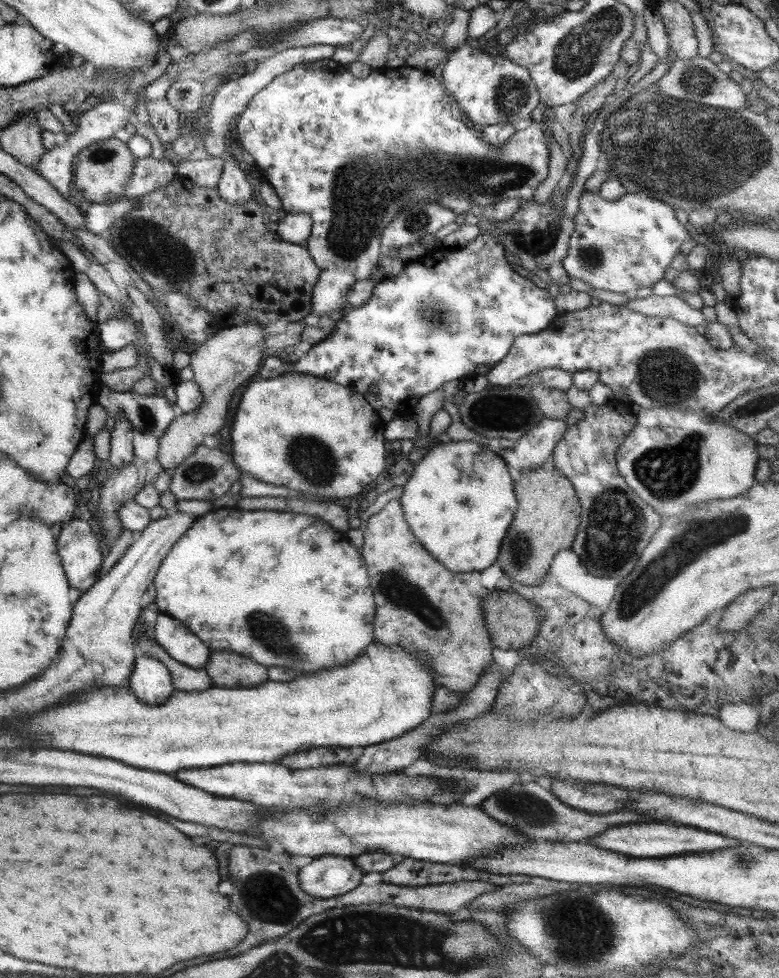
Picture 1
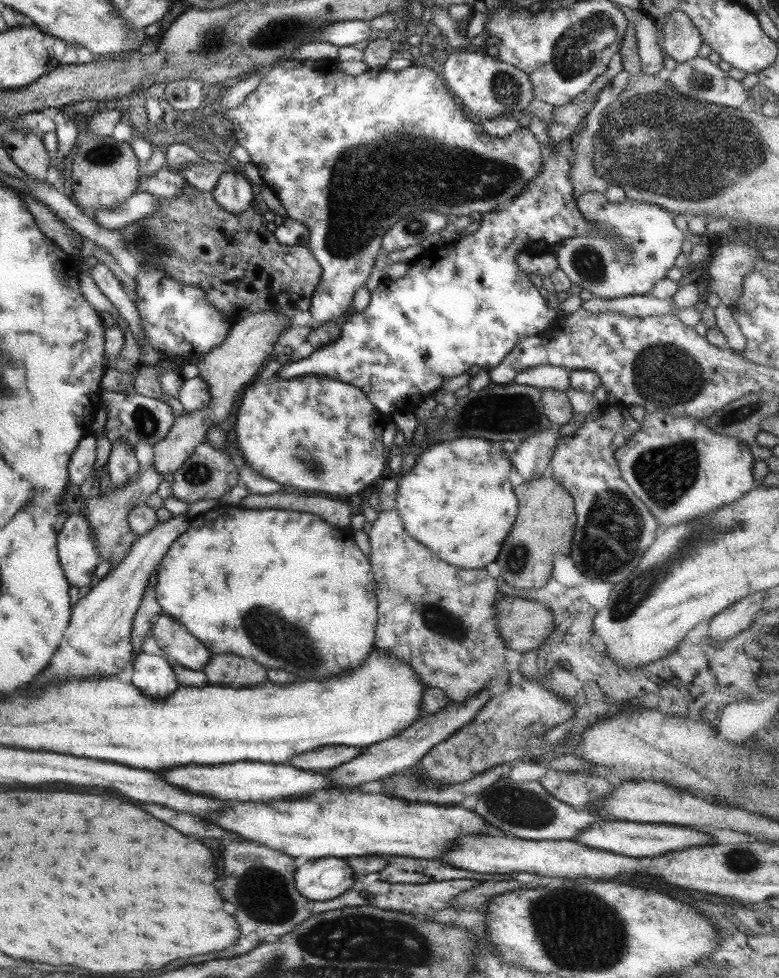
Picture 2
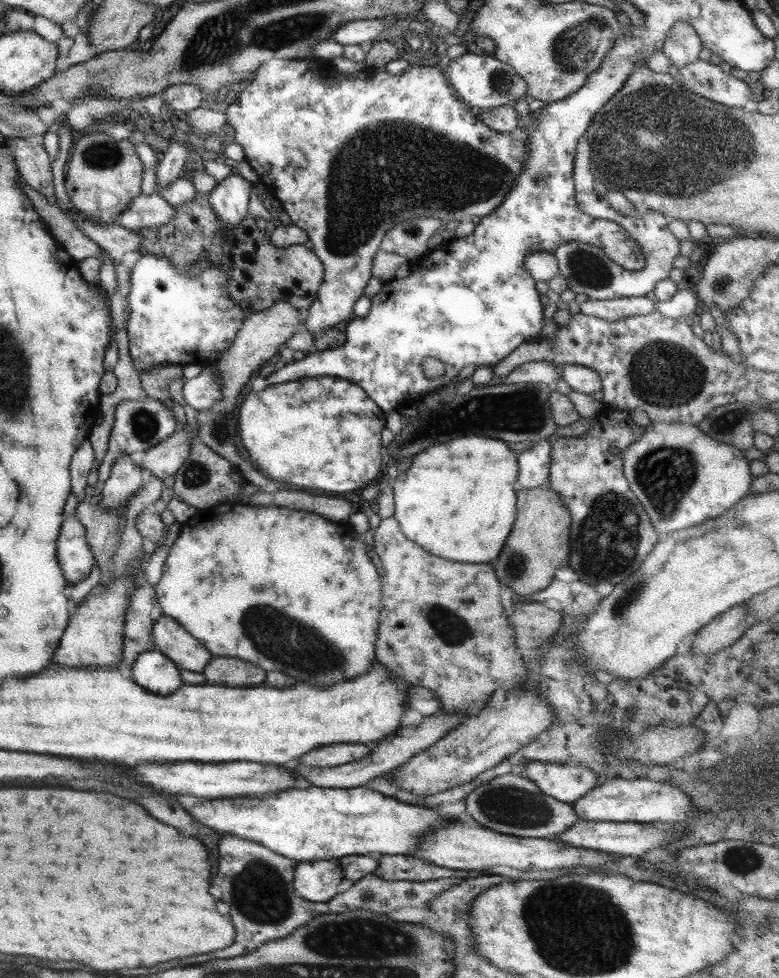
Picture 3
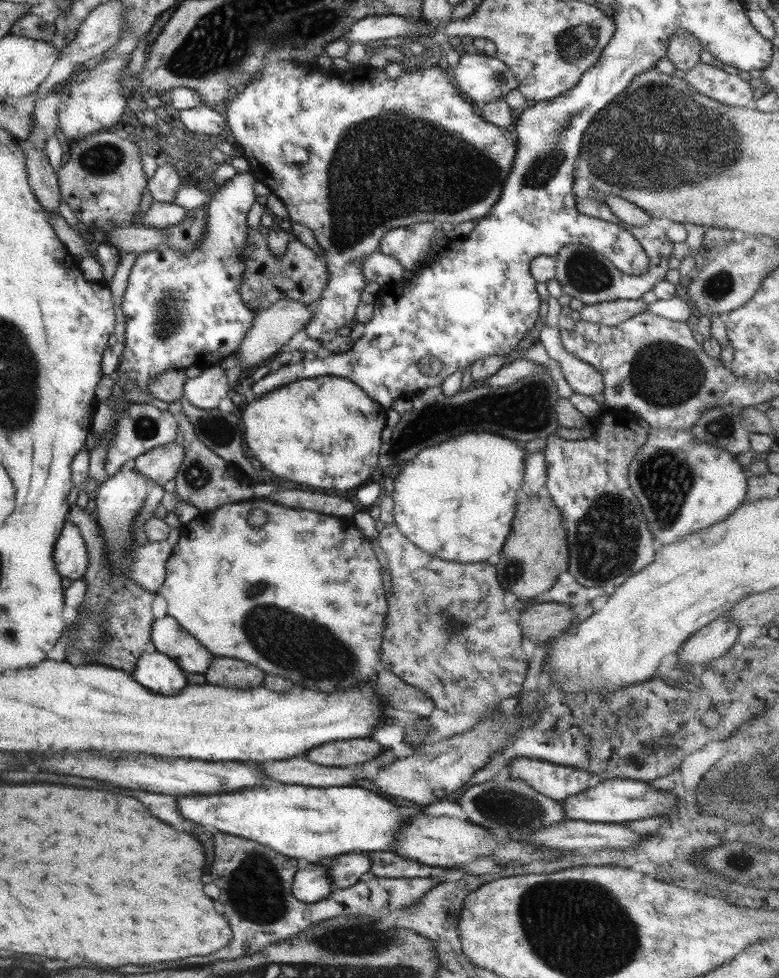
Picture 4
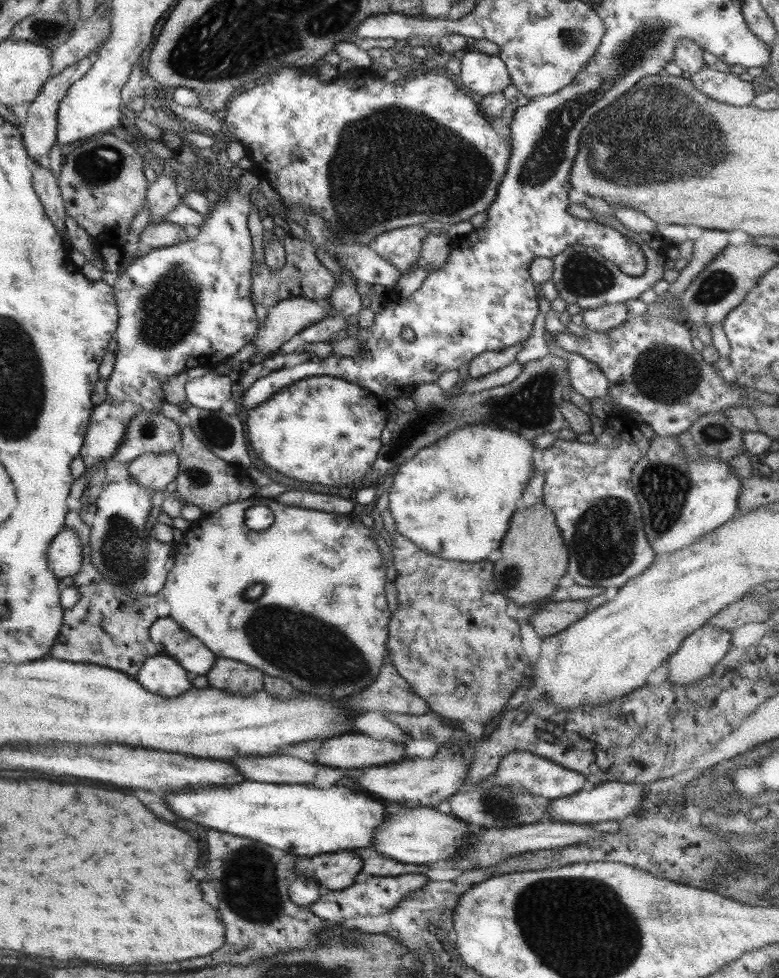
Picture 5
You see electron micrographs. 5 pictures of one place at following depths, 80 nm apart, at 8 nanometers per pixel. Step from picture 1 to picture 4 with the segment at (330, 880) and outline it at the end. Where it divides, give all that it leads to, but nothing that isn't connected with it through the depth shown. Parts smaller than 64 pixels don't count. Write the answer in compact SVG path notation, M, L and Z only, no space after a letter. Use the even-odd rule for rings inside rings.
M302 863L293 875L291 894L297 901L312 904L325 900L330 891L330 880L326 877L326 870L322 863Z

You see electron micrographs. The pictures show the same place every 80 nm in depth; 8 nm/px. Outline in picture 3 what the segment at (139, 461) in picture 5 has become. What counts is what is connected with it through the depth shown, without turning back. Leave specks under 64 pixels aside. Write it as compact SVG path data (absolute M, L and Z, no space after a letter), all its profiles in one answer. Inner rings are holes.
M186 424L185 427L176 426L175 433L144 451L139 467L146 475L154 476L159 480L174 476L175 471L187 458L189 441L196 437L196 433L195 424Z

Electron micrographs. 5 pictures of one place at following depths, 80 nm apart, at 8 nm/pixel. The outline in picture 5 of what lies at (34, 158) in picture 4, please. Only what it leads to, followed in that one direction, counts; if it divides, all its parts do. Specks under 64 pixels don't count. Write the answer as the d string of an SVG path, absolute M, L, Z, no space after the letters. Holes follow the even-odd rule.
M44 163L35 165L35 169L31 173L31 184L47 219L55 226L60 235L64 234L66 232L64 202L55 177L45 168Z

